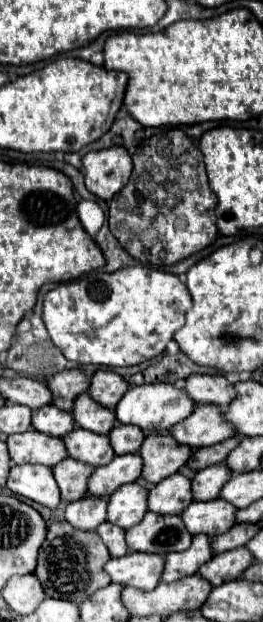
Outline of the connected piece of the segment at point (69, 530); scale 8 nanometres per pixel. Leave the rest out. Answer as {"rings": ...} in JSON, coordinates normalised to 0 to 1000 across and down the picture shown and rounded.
{"rings":[[[221,838],[183,847],[183,863],[152,879],[144,912],[137,912],[129,924],[144,928],[144,934],[167,944],[167,953],[183,960],[243,963],[243,966],[274,966],[274,969],[304,973],[365,947],[388,947],[418,937],[411,924],[388,915],[411,899],[418,899],[411,883],[395,879],[395,873],[365,860],[365,854],[297,854],[297,850],[266,847],[266,841]]]}

